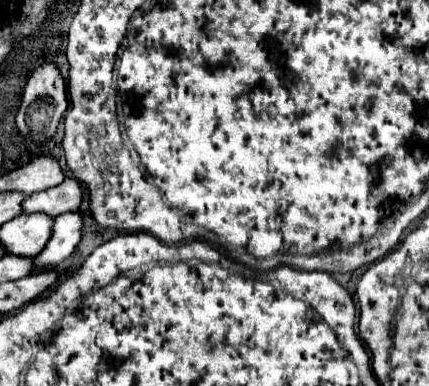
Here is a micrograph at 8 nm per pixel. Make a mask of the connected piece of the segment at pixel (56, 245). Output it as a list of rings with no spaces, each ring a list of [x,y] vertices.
[[[79,211],[63,213],[55,217],[55,229],[51,241],[37,255],[39,261],[35,261],[35,269],[57,267],[63,259],[67,259],[79,245],[81,231],[83,231],[83,215]]]

